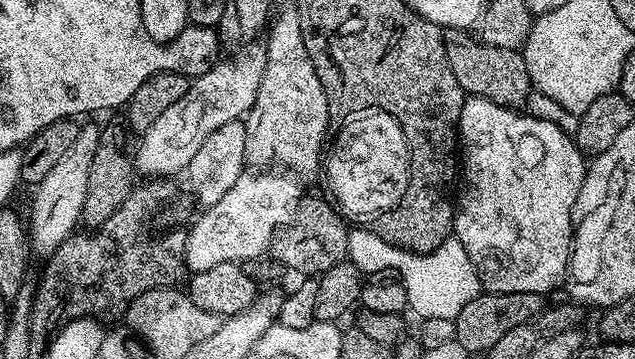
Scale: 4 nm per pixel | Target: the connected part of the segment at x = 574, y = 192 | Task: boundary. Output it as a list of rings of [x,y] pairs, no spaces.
[[[473,96],[467,97],[465,104],[462,106],[462,111],[460,112],[460,120],[458,121],[458,132],[460,135],[460,174],[466,177],[466,187],[462,190],[462,198],[457,199],[456,209],[454,211],[454,228],[452,231],[453,237],[456,237],[460,240],[460,244],[464,244],[464,252],[468,252],[468,256],[472,260],[474,265],[474,271],[478,274],[478,278],[482,281],[482,290],[487,294],[507,294],[508,292],[532,292],[533,294],[540,294],[543,296],[549,295],[549,290],[554,290],[563,285],[566,280],[566,275],[570,269],[570,252],[572,249],[572,239],[574,237],[574,227],[576,225],[576,214],[573,214],[570,209],[578,202],[578,197],[582,194],[582,185],[586,182],[586,166],[588,170],[588,162],[584,157],[581,150],[578,149],[577,142],[574,141],[573,137],[569,133],[565,134],[564,131],[558,127],[559,123],[557,121],[549,122],[544,120],[540,116],[535,116],[534,118],[530,114],[522,114],[526,112],[519,112],[517,109],[501,106],[500,104],[492,104],[492,100],[487,98],[475,98]]]

